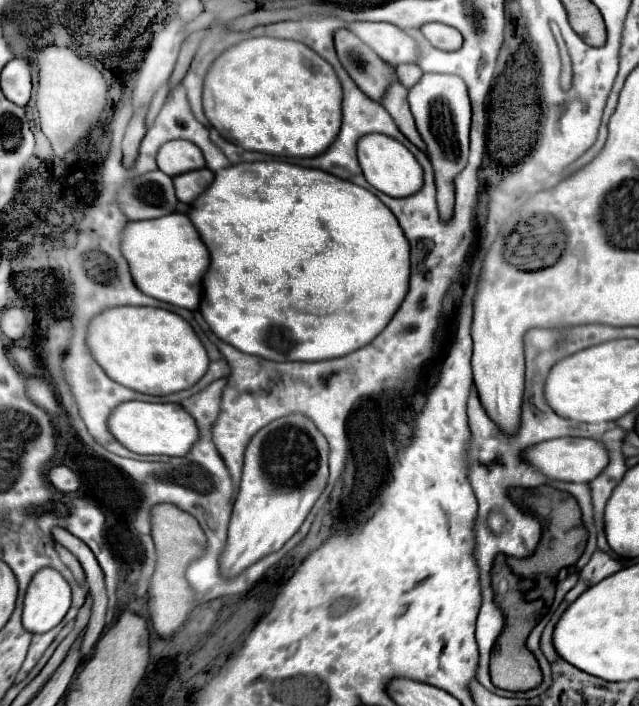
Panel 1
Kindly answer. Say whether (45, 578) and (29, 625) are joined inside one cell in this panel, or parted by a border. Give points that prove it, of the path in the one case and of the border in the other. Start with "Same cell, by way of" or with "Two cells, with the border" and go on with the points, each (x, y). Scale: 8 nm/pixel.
Same cell, by way of (38, 618)

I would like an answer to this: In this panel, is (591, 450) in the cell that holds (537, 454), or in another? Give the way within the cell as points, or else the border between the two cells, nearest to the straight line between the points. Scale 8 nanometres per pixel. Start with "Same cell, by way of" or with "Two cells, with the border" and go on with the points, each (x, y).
Same cell, by way of (586, 449)

